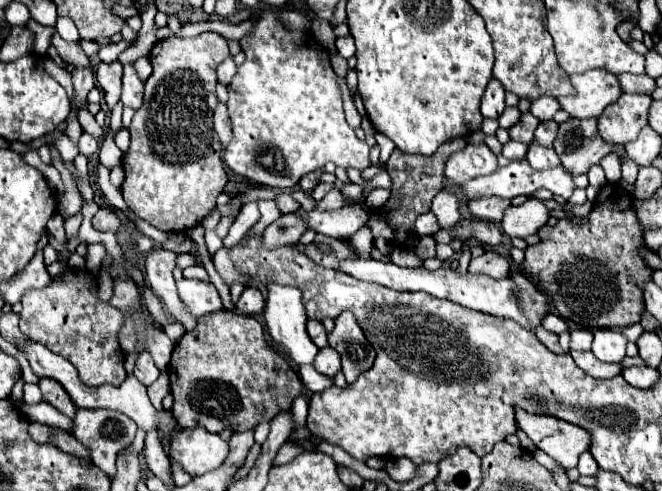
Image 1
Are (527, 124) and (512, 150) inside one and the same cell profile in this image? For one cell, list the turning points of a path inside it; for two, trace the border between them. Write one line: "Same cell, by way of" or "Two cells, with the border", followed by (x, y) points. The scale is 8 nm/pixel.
Two cells, with the border (510, 139), (528, 145)

